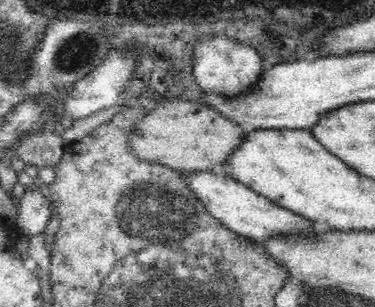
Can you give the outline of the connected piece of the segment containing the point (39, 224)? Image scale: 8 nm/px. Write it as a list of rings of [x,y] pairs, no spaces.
[[[26,187],[17,211],[18,217],[15,221],[20,234],[28,237],[43,233],[44,228],[50,222],[51,203],[38,191]]]

